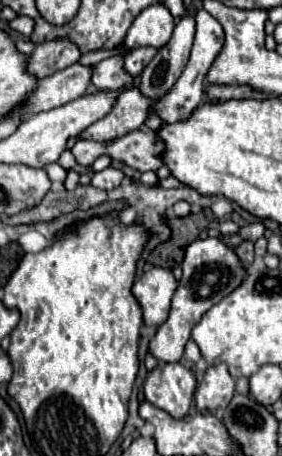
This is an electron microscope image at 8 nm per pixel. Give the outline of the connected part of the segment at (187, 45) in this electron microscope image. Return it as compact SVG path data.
M184 16L170 38L170 42L156 52L152 62L140 74L140 92L148 98L162 96L184 72L194 42L194 18Z

